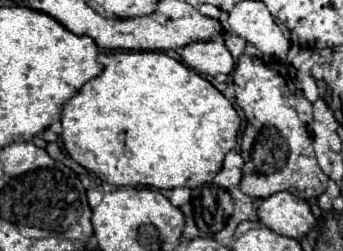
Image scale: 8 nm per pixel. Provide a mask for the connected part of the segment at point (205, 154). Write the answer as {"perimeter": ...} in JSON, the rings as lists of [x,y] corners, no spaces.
{"perimeter":[[[111,52],[109,60],[101,68],[99,76],[93,76],[91,80],[87,80],[79,90],[75,90],[75,96],[71,96],[65,102],[61,116],[59,116],[59,124],[61,124],[59,138],[61,138],[61,144],[65,146],[65,150],[69,152],[69,156],[77,164],[81,164],[89,172],[93,172],[97,178],[101,178],[109,184],[115,184],[115,186],[143,184],[143,186],[153,186],[153,188],[175,188],[175,186],[191,188],[195,184],[201,184],[201,182],[213,178],[221,166],[225,152],[238,148],[236,137],[241,126],[241,119],[236,110],[231,108],[227,98],[209,80],[205,80],[201,74],[187,68],[185,64],[169,58],[167,54],[161,54],[161,52]]]}

